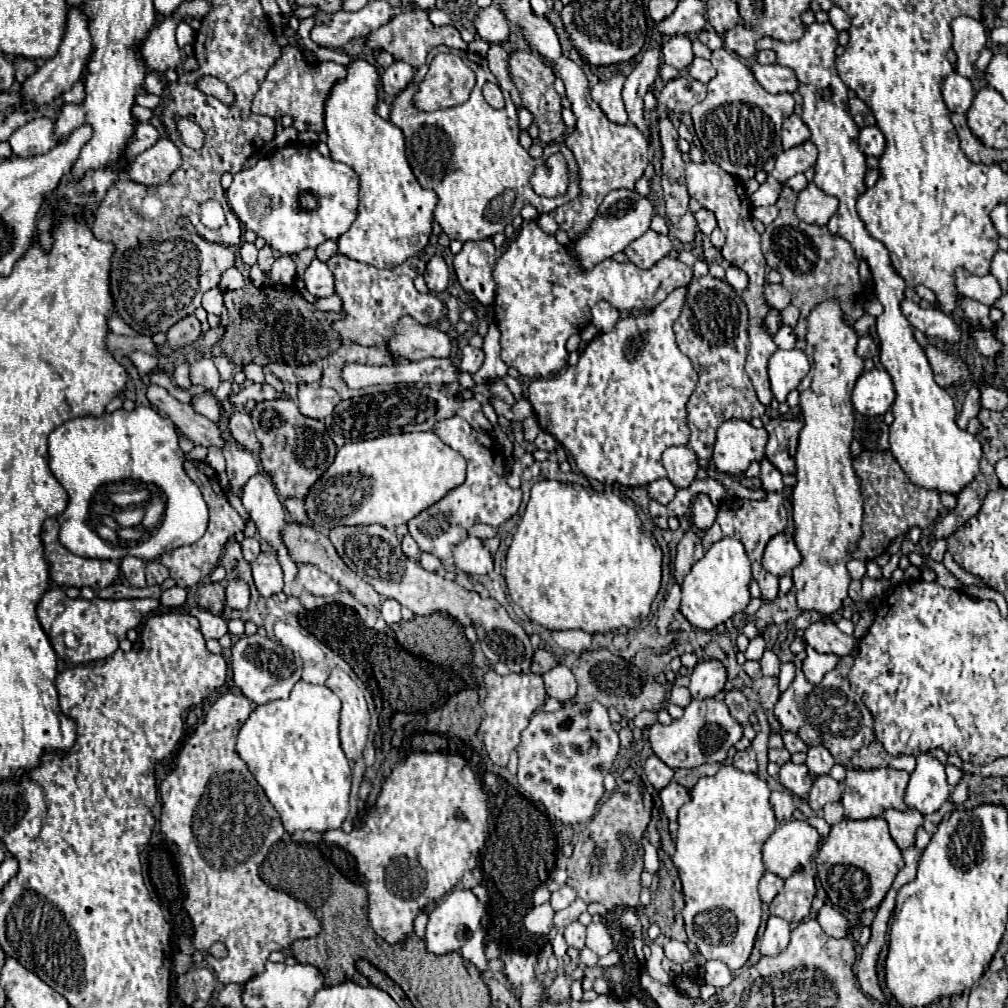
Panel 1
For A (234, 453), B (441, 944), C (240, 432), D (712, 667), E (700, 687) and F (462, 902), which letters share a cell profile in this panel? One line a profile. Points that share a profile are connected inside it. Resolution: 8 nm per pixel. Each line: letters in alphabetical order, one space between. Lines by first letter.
A
B F
C
D E

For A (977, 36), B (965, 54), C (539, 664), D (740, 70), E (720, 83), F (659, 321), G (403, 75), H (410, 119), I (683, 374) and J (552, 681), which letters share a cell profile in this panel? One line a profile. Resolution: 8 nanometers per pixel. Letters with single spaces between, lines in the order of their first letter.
A B
C
D E
F I
G
H
J

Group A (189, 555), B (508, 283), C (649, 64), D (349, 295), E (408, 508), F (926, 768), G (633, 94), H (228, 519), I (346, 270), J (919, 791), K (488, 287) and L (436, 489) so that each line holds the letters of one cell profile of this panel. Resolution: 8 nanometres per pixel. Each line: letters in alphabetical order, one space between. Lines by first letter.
A H
B
C G
D I
E L
F J
K

